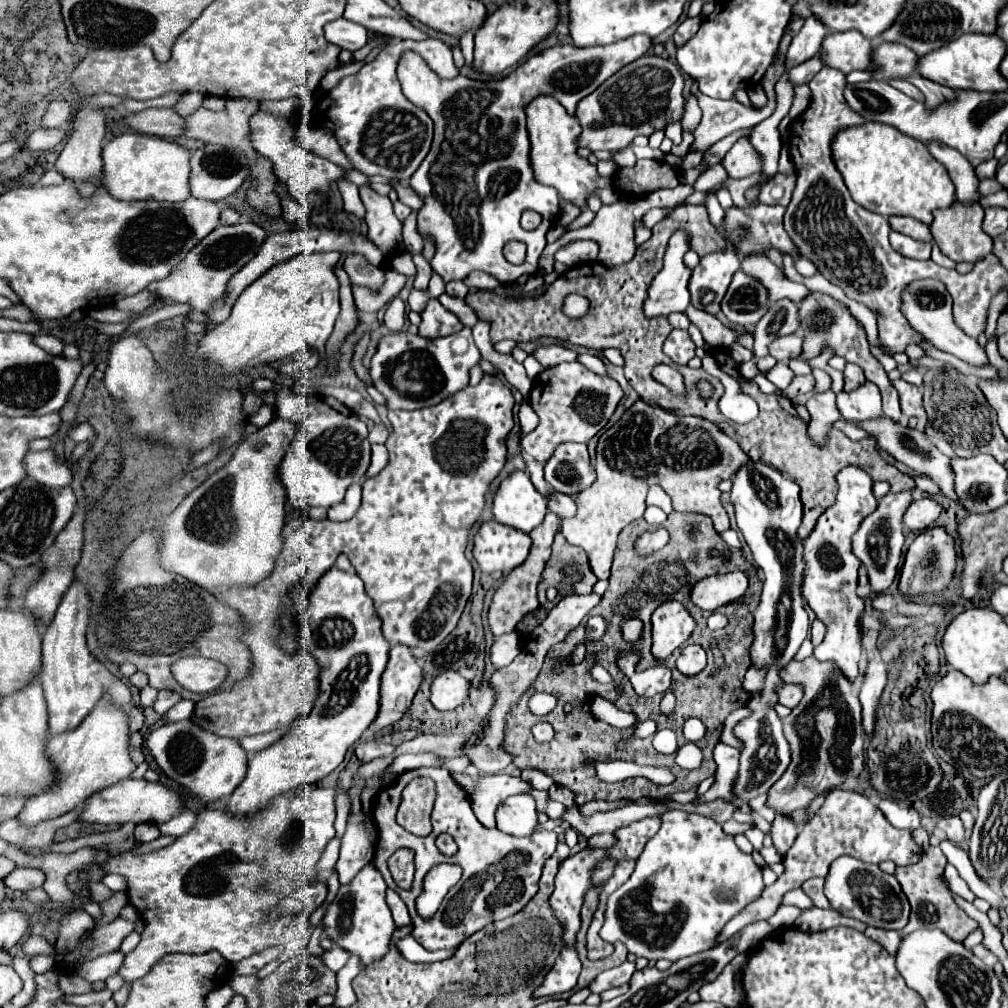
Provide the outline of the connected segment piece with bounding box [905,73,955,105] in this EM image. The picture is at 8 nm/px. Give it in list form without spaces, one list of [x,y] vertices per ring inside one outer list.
[[[915,73],[915,75],[909,75],[909,77],[905,77],[909,83],[913,83],[923,95],[925,95],[925,101],[927,101],[927,105],[935,105],[935,101],[943,101],[943,99],[947,99],[947,97],[953,97],[953,89],[949,89],[949,87],[945,87],[945,85],[939,85],[939,83],[935,83],[935,81],[929,81],[929,79],[925,79],[925,77],[921,77],[919,73]]]

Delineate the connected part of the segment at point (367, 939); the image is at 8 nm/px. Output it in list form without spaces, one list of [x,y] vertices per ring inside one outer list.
[[[367,863],[349,885],[341,885],[323,919],[325,933],[335,941],[335,945],[345,947],[351,955],[359,955],[365,965],[373,963],[389,951],[389,941],[395,931],[391,911],[385,903],[385,889],[387,885],[379,869],[373,863]]]

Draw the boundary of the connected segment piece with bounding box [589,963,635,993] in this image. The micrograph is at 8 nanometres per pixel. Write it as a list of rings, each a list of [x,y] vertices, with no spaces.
[[[623,963],[619,967],[607,969],[601,975],[597,975],[595,981],[589,987],[591,987],[593,993],[601,993],[605,989],[611,989],[611,987],[619,987],[619,985],[629,983],[633,973],[635,973],[635,963]]]

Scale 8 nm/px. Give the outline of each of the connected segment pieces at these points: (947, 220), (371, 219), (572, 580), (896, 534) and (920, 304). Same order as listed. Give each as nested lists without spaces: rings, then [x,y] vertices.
[[[955,203],[953,209],[939,209],[939,213],[935,213],[935,221],[931,223],[931,233],[935,237],[935,243],[939,245],[939,249],[951,257],[955,263],[959,261],[967,261],[967,263],[977,263],[981,259],[985,259],[985,255],[989,255],[993,251],[993,239],[981,229],[983,223],[983,207],[979,205],[979,209],[963,209],[963,205]]]
[[[363,185],[361,199],[367,209],[365,215],[365,221],[369,225],[367,237],[371,239],[373,245],[377,245],[383,257],[393,257],[403,249],[403,237],[401,237],[403,223],[395,217],[389,197],[381,197],[373,189]]]
[[[557,533],[551,561],[547,563],[547,569],[543,573],[543,585],[555,585],[559,589],[559,597],[565,597],[567,593],[591,593],[595,583],[597,577],[589,567],[585,551],[579,547],[571,547],[565,537]]]
[[[909,489],[903,493],[887,493],[883,499],[879,499],[877,509],[863,519],[859,531],[853,537],[853,551],[863,561],[865,569],[869,573],[871,589],[877,593],[883,593],[897,575],[897,565],[901,559],[903,543],[905,543],[905,537],[901,531],[903,529],[901,519],[905,515],[909,503],[913,503],[913,493],[915,493],[915,489]]]
[[[919,279],[919,281],[913,281],[911,285],[907,285],[901,293],[901,313],[907,317],[907,323],[917,333],[921,333],[927,341],[931,341],[937,349],[953,353],[955,357],[959,357],[959,359],[967,361],[969,365],[975,365],[975,367],[987,363],[987,355],[977,345],[977,341],[967,337],[963,333],[963,329],[955,325],[955,321],[953,321],[953,299],[951,299],[949,291],[945,289],[945,285],[939,283],[937,279]]]

